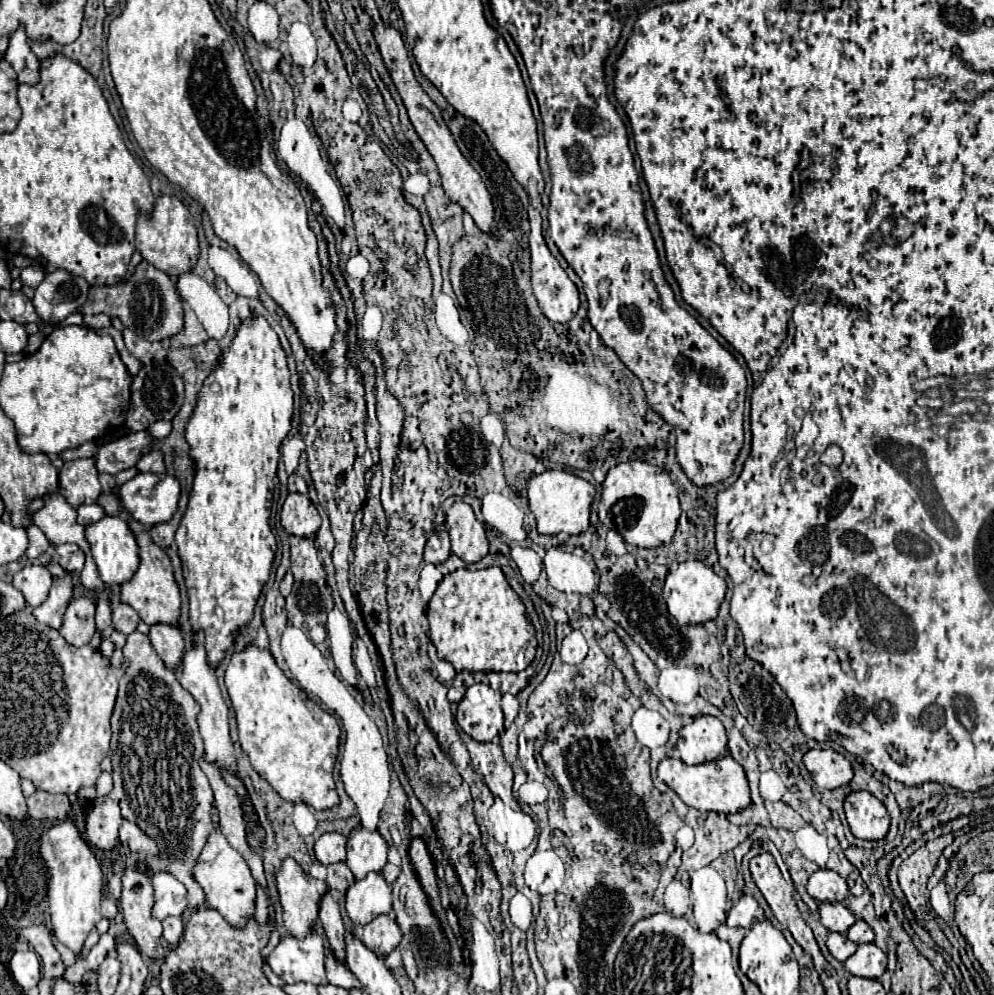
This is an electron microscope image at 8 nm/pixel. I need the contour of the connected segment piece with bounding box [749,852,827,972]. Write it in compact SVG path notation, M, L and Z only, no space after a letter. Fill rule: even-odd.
M767 852L757 854L755 858L751 858L749 868L751 868L751 876L753 876L757 888L763 892L765 900L769 902L775 918L781 922L781 926L789 928L789 932L793 934L793 938L797 940L797 944L813 958L813 964L815 964L817 972L823 972L823 970L827 968L827 960L823 958L823 954L821 954L821 950L819 950L819 946L817 946L817 942L815 942L815 938L813 938L811 928L809 928L809 926L805 924L805 920L801 918L801 912L799 912L799 908L797 908L797 904L795 904L795 900L793 900L793 888L783 880L783 876L781 876L781 872L779 872L779 866L775 864L773 856L767 854Z

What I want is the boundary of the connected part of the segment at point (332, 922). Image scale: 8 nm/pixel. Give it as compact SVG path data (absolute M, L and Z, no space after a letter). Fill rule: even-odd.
M321 900L319 920L329 938L335 958L345 964L345 928L343 928L343 920L341 920L335 900Z

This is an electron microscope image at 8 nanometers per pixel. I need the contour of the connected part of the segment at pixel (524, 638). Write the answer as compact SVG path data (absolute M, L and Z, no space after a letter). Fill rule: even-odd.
M485 568L485 570L455 570L447 574L433 598L429 600L427 608L427 618L429 618L429 638L433 646L437 648L437 656L441 660L447 660L453 664L457 672L469 670L469 672L521 672L525 670L537 650L537 640L535 640L535 628L527 618L525 606L519 600L519 596L513 592L509 586L505 574L501 568Z

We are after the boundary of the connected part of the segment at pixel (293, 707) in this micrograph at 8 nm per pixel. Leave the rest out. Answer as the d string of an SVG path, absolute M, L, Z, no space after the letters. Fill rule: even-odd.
M249 646L247 650L233 654L231 664L225 670L225 686L235 708L241 748L249 756L255 772L265 778L273 786L273 790L287 802L305 802L315 810L329 810L337 806L339 794L335 790L333 764L337 758L341 730L335 716L331 716L301 688L297 688L275 664L269 650L259 650L257 646Z

